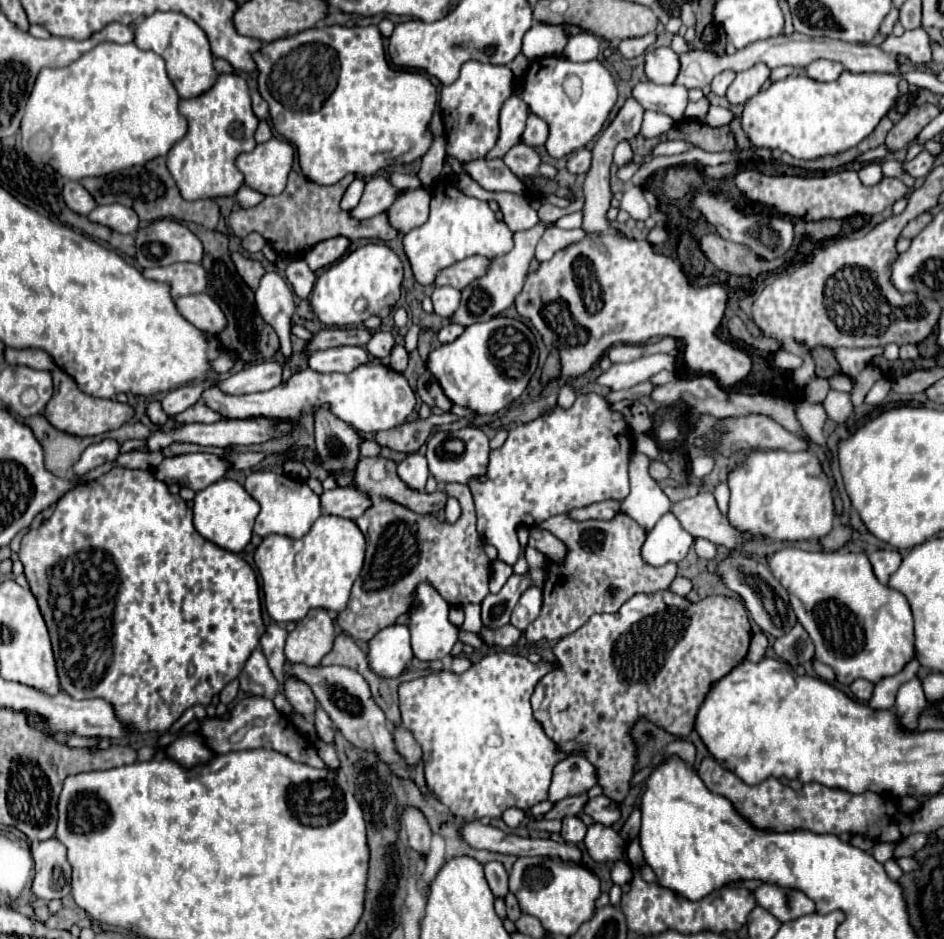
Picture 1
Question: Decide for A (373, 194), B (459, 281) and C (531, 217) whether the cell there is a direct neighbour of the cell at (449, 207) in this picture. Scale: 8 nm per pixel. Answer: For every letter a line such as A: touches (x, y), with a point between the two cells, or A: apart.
A: apart
B: touches (456, 261)
C: touches (507, 226)

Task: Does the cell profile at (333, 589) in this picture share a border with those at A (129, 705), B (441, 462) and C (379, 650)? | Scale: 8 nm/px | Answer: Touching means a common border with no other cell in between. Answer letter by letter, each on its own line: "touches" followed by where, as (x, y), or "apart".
A: touches (258, 577)
B: apart
C: apart

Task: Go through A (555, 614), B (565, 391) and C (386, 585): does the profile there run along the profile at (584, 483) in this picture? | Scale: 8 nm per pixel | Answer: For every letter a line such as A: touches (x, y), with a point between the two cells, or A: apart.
A: touches (553, 516)
B: touches (569, 407)
C: touches (475, 513)

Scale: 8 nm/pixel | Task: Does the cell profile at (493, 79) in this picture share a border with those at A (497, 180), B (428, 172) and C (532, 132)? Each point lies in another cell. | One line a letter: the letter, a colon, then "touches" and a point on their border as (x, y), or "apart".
A: touches (473, 160)
B: touches (446, 143)
C: apart

